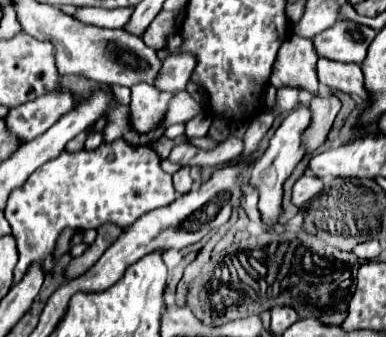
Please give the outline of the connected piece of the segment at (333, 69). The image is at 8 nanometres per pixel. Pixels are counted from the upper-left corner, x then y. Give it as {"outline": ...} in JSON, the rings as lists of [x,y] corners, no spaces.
{"outline":[[[318,58],[318,80],[320,84],[350,94],[350,96],[358,96],[360,100],[368,102],[370,100],[370,92],[364,88],[364,76],[360,66],[356,64],[342,64],[342,62],[334,62],[328,58]]]}

